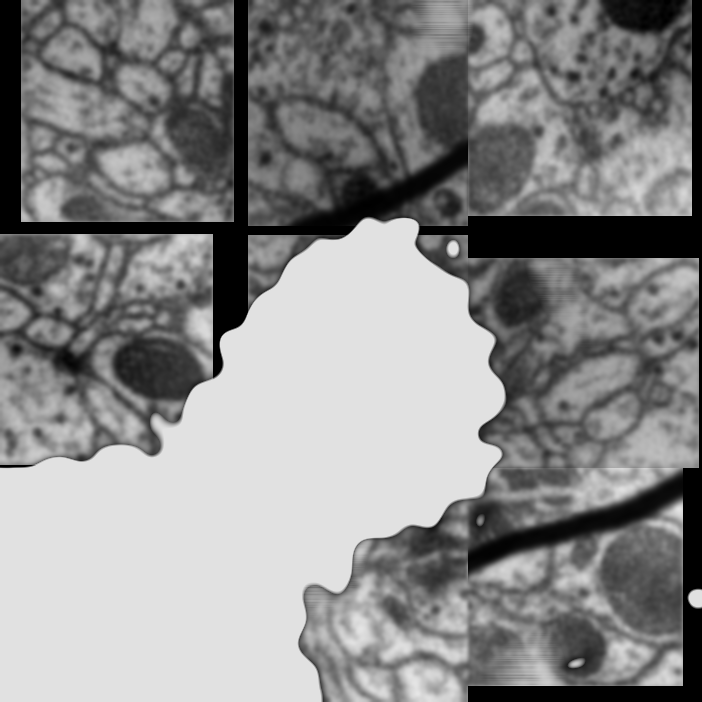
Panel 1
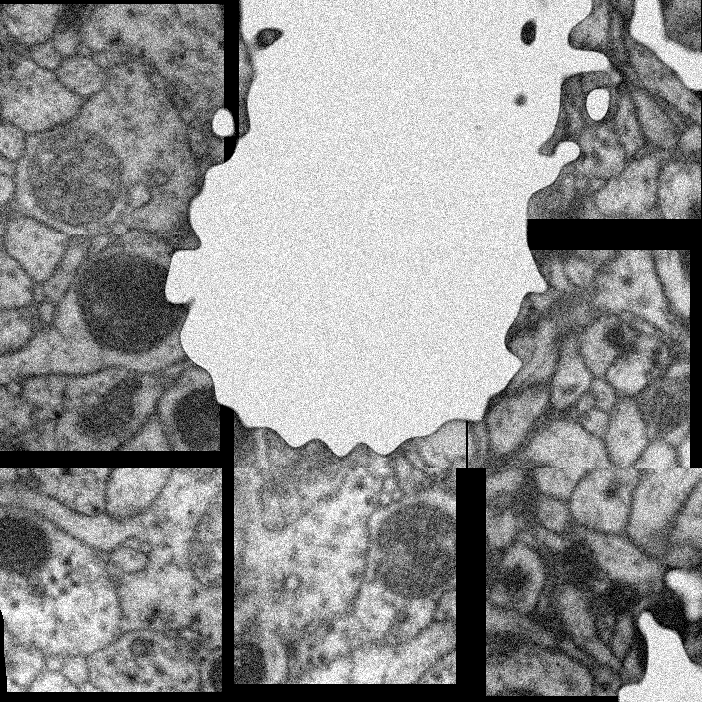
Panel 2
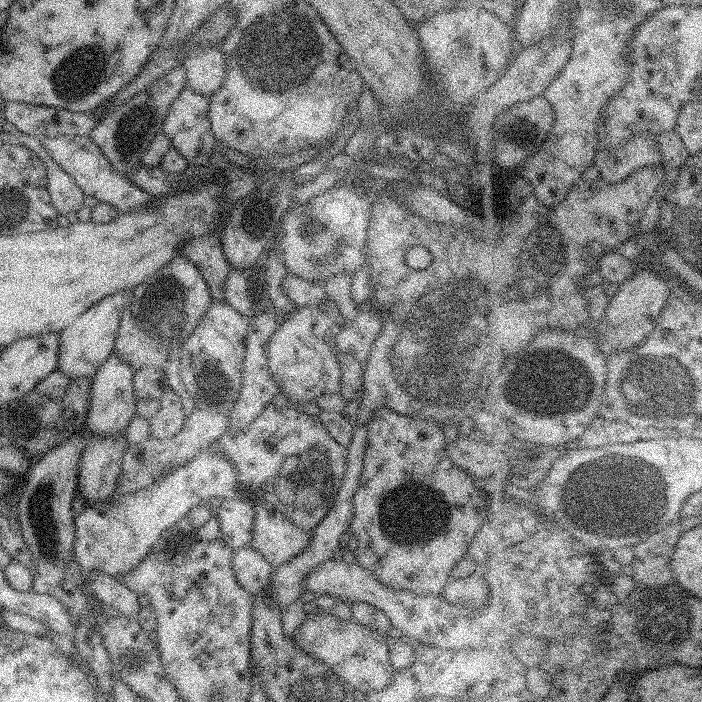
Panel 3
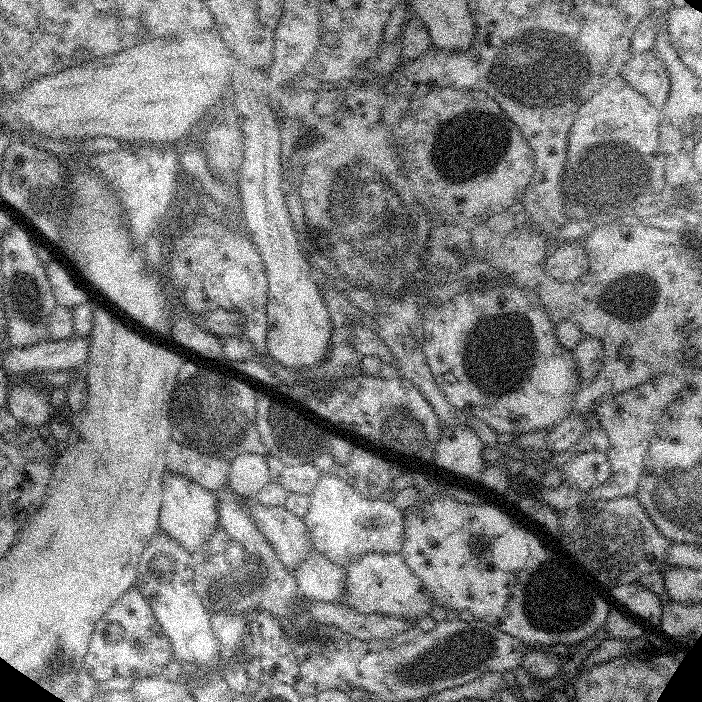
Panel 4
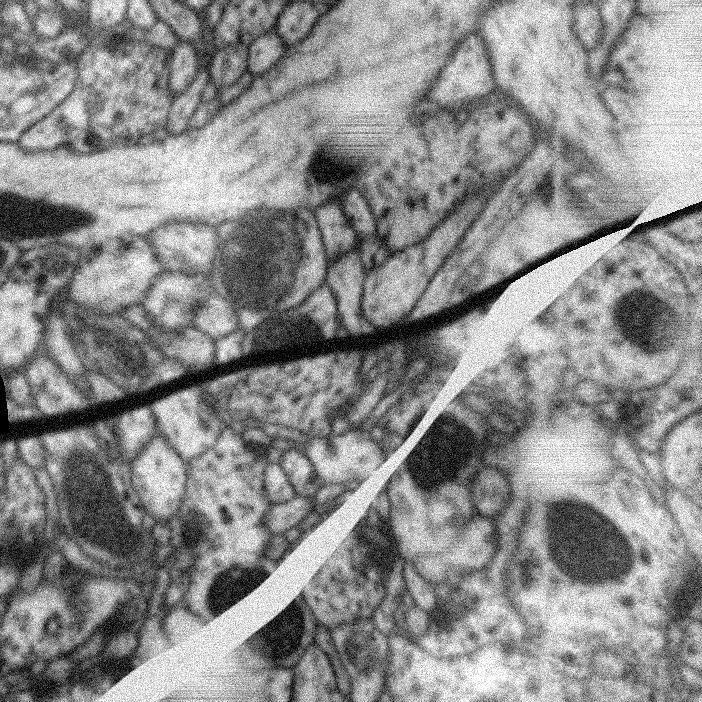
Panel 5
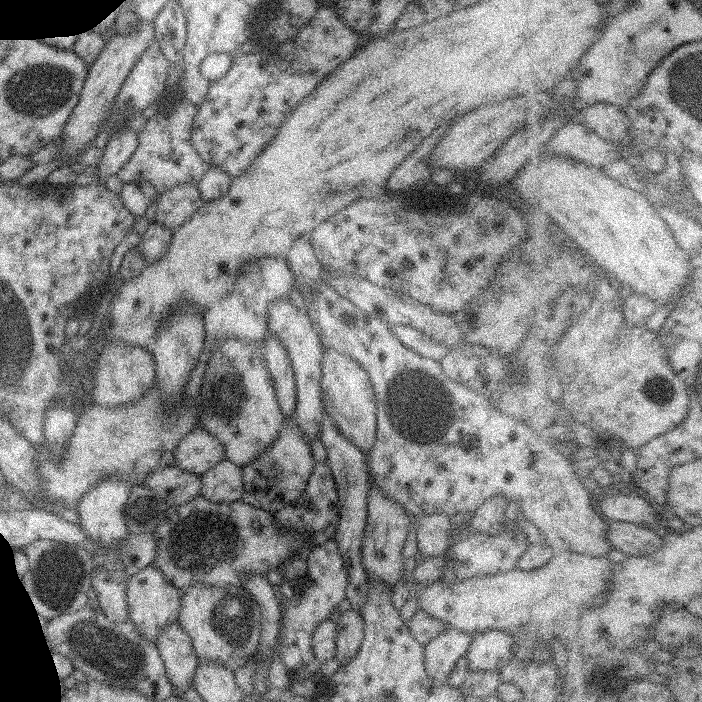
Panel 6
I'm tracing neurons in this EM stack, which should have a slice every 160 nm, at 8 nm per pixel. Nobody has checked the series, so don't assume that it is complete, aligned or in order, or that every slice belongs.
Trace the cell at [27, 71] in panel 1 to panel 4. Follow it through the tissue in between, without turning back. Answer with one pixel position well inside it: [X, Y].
[189, 515]

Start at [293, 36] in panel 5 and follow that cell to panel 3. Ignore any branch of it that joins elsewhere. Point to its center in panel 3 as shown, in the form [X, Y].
[205, 69]

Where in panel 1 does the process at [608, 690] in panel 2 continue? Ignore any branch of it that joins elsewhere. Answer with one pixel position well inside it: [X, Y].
[49, 333]

